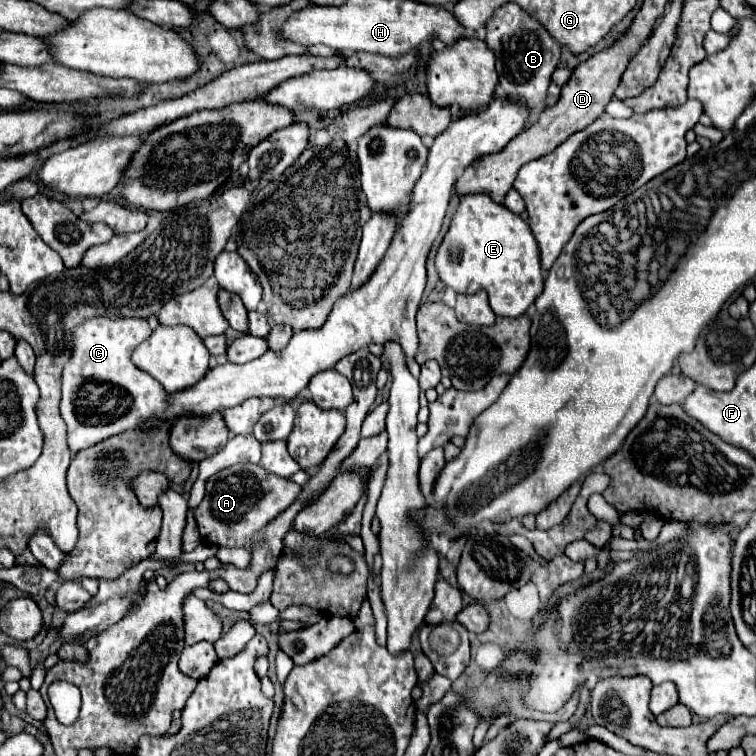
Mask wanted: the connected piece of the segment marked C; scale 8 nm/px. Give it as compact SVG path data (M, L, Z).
M97 317L73 331L73 355L63 369L61 415L67 423L67 441L74 458L79 449L161 417L169 407L169 393L131 361L133 349L151 335L145 319L111 321Z

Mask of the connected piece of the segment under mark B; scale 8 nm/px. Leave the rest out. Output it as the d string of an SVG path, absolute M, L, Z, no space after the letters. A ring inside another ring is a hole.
M507 3L495 13L495 17L487 23L485 43L495 53L499 85L503 91L507 91L507 97L511 101L519 99L519 103L525 105L531 113L543 111L551 75L561 59L561 43L555 41L551 33L517 3Z

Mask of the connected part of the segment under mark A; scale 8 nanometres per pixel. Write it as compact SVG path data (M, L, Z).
M237 463L231 465L207 481L203 503L195 511L199 533L207 543L219 547L247 547L251 537L261 531L273 517L289 509L301 495L303 487L267 473L261 465Z

